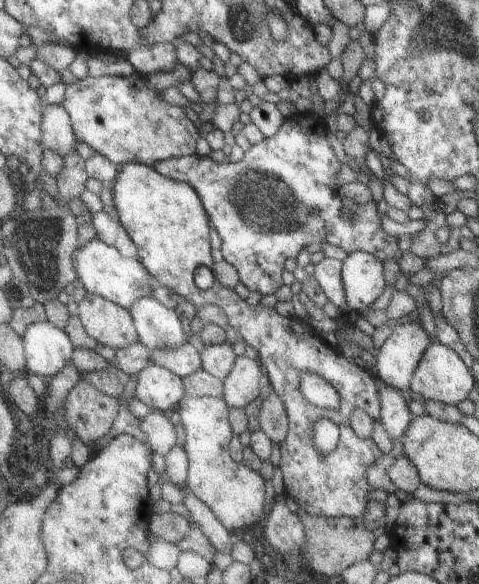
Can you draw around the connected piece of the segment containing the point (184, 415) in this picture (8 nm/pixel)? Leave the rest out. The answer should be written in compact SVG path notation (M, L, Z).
M185 395L178 402L175 411L179 415L179 428L181 428L181 431L183 431L183 444L181 446L185 451L186 457L188 458L188 469L186 472L186 479L184 480L184 484L180 490L184 490L184 492L188 495L193 495L195 498L197 498L197 500L200 500L201 502L203 502L203 504L206 504L207 508L211 511L211 514L213 514L213 516L215 516L215 518L217 518L217 520L221 523L221 526L223 526L225 530L233 531L235 530L235 528L245 528L245 526L251 526L253 522L258 520L259 516L261 516L261 513L266 511L267 507L263 503L263 500L265 500L265 486L263 485L265 484L265 481L263 480L261 475L259 475L258 472L251 470L247 465L244 465L241 462L235 462L229 454L228 442L230 441L233 432L230 429L228 423L228 407L229 406L227 406L226 402L223 399L218 399L207 395L203 395L200 397L192 397Z

